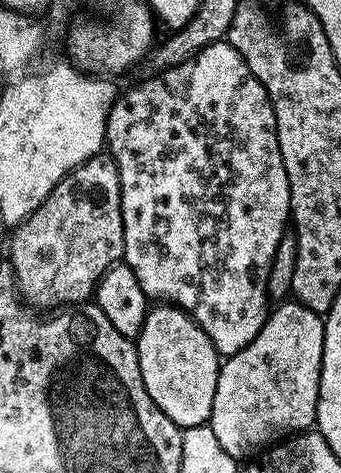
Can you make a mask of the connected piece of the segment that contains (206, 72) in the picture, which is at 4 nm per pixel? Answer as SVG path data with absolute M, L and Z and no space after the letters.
M225 40L206 46L188 62L143 79L127 94L115 97L106 121L106 146L118 166L122 189L124 264L136 272L147 299L179 306L204 328L219 355L236 354L266 322L268 272L276 244L292 218L270 97L240 52Z

